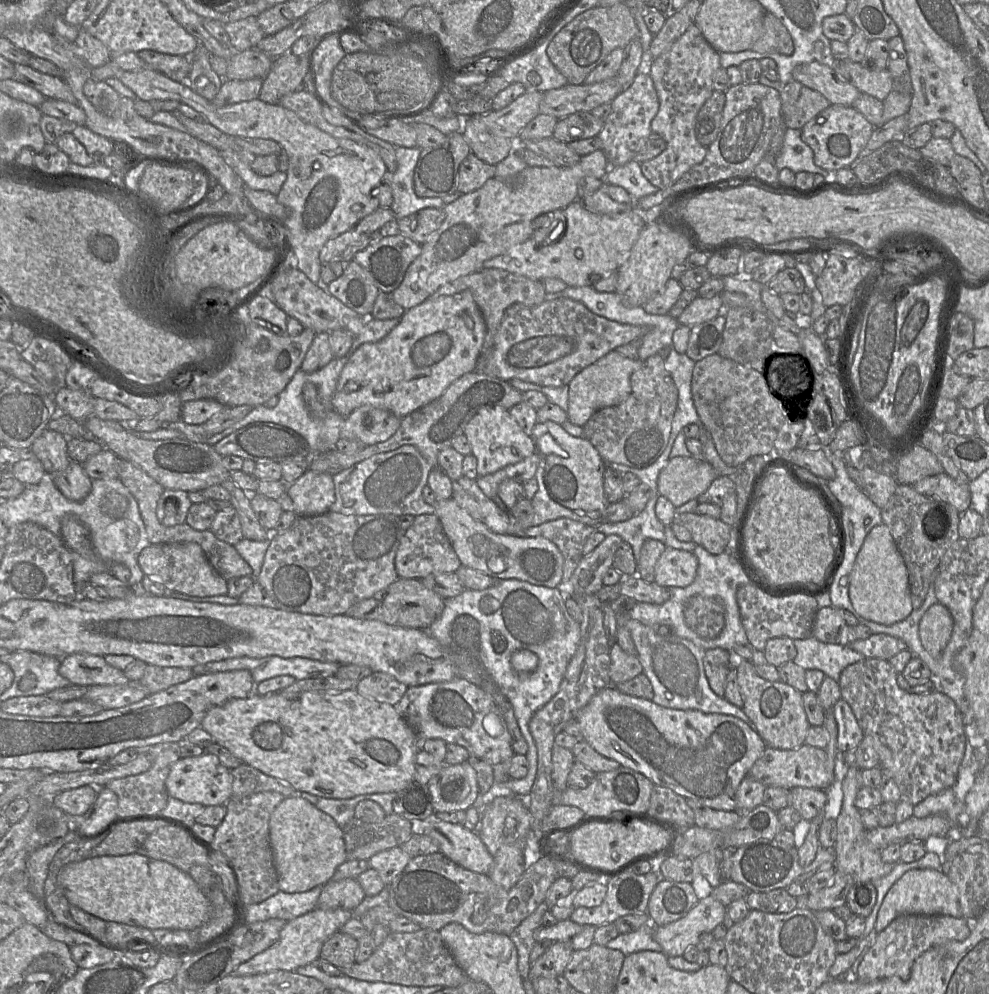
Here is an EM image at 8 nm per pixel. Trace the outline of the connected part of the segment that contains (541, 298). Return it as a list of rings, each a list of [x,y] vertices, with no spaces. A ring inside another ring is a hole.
[[[490,268],[481,269],[478,272],[470,273],[448,282],[439,287],[430,298],[451,296],[465,290],[469,290],[472,293],[486,324],[486,335],[474,370],[484,373],[486,359],[489,358],[489,355],[493,355],[494,337],[500,327],[505,310],[517,303],[522,303],[529,307],[539,306],[545,301],[546,291],[543,282],[540,280],[530,279],[498,268]]]

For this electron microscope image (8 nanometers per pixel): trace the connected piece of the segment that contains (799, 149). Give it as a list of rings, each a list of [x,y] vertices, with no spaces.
[[[789,128],[785,131],[782,149],[776,156],[776,167],[779,171],[784,168],[790,169],[795,174],[799,172],[820,174],[824,179],[828,178],[829,172],[814,163],[813,151],[802,140],[801,130]]]

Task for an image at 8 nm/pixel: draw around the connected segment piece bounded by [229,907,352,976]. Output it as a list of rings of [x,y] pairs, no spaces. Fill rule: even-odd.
[[[315,908],[312,911],[286,922],[280,931],[279,939],[266,950],[256,954],[241,963],[231,976],[245,976],[269,973],[278,970],[295,972],[297,968],[308,965],[319,959],[320,951],[334,933],[352,917],[352,912],[345,909],[323,910]]]

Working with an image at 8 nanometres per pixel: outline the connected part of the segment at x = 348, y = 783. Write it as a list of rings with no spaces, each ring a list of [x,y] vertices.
[[[355,689],[342,692],[271,693],[266,695],[253,692],[247,698],[231,699],[222,705],[211,708],[201,722],[201,728],[212,736],[214,742],[228,749],[242,763],[278,779],[295,790],[329,799],[350,799],[361,794],[399,792],[405,789],[414,782],[414,757],[421,749],[420,739],[392,705],[365,698]]]

